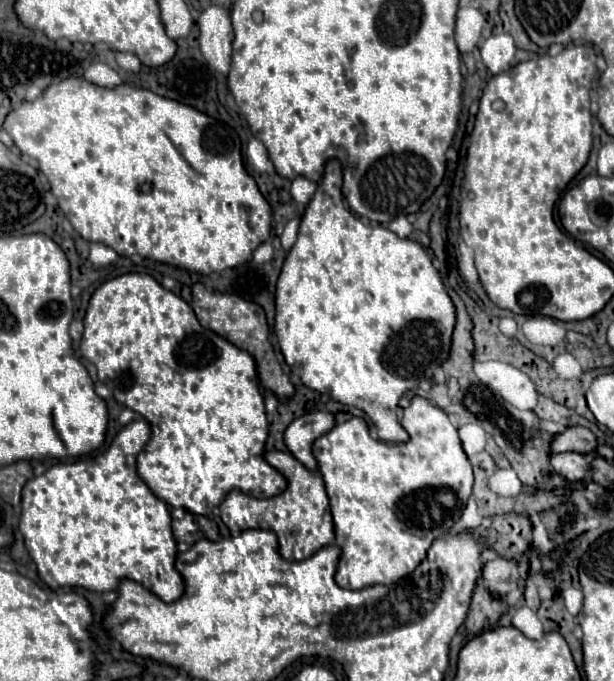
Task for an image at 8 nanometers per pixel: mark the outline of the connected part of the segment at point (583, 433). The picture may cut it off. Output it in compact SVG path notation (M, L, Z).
M583 426L567 428L565 432L557 434L553 440L553 454L561 454L561 452L591 454L593 450L597 450L597 436Z

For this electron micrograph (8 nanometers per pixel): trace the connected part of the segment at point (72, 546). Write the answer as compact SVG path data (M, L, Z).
M145 420L127 424L109 450L87 462L57 464L45 474L31 478L21 492L23 512L19 518L19 530L25 536L25 548L37 564L39 578L49 586L79 586L93 592L117 590L123 578L135 580L157 594L163 602L175 602L185 586L183 576L175 568L179 554L177 542L171 530L171 514L163 500L159 500L145 482L137 476L137 454L151 438L151 428Z

